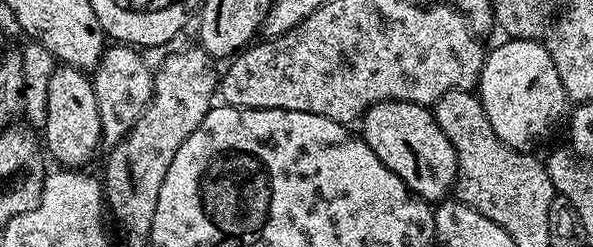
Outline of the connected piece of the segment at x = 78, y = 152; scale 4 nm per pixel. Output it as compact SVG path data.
M57 66L56 72L50 77L50 87L46 89L46 125L42 129L42 143L47 154L57 159L64 169L84 169L96 155L96 150L102 147L100 134L102 123L98 113L98 97L94 97L91 78L76 67Z

